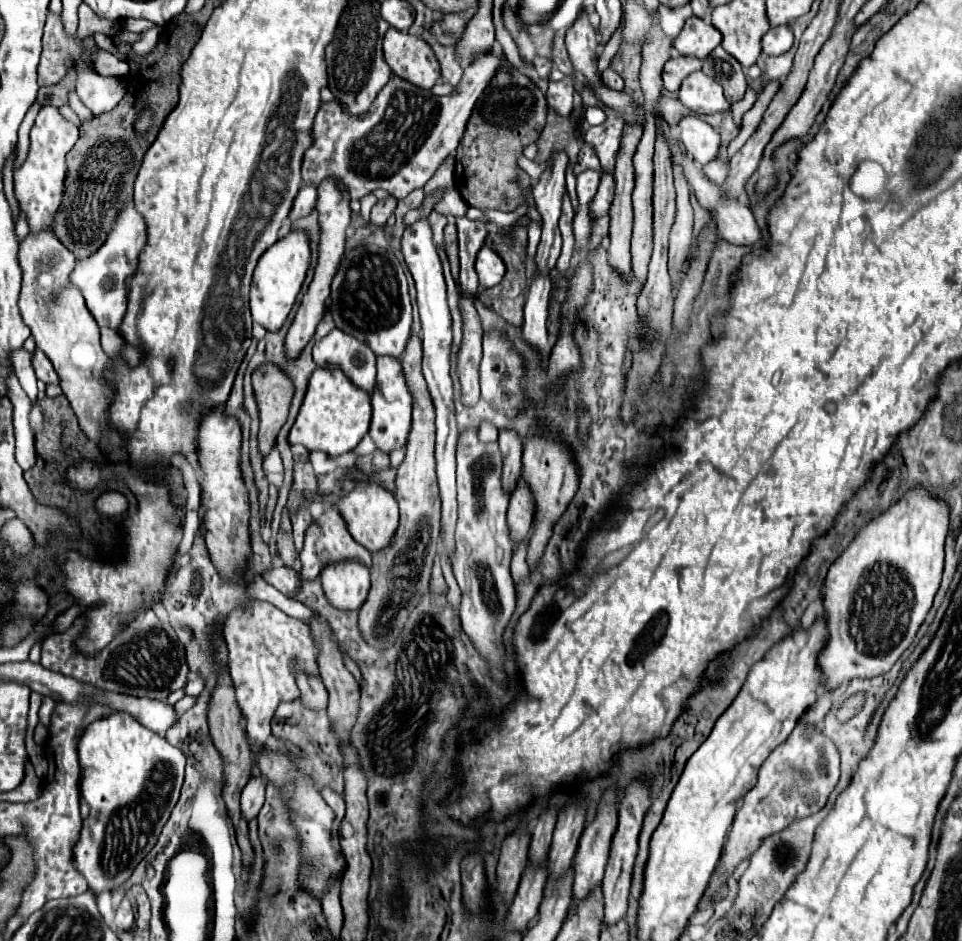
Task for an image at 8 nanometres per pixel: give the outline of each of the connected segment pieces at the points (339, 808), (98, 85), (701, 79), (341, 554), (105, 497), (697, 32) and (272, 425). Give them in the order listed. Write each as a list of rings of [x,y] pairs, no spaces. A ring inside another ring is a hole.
[[[322,789],[320,795],[322,795],[324,801],[336,811],[336,823],[340,823],[340,821],[344,819],[344,799],[342,799],[342,795],[338,795],[338,793],[332,791],[332,789]]]
[[[86,37],[82,41],[82,55],[76,63],[76,93],[94,115],[102,115],[122,101],[122,77],[98,75],[92,59],[96,51],[96,41]]]
[[[696,71],[684,79],[678,91],[678,101],[696,115],[712,115],[730,109],[730,103],[722,95],[722,85],[710,77],[704,77],[702,71]]]
[[[328,507],[324,511],[324,515],[314,521],[310,525],[310,529],[306,531],[306,541],[304,541],[304,549],[300,553],[300,561],[302,561],[302,579],[314,579],[320,575],[320,571],[326,567],[326,565],[332,565],[332,563],[342,563],[342,561],[358,561],[362,565],[366,565],[370,569],[372,565],[372,555],[368,549],[364,549],[362,545],[358,545],[348,529],[346,529],[346,523],[342,521],[340,513],[336,507]]]
[[[106,490],[96,499],[96,511],[104,517],[118,517],[128,511],[128,500],[118,491]]]
[[[690,17],[680,31],[680,35],[674,39],[674,49],[680,55],[692,55],[698,59],[706,59],[714,47],[720,45],[720,33],[718,29],[712,27],[712,23],[700,19],[700,17]]]
[[[264,363],[252,373],[252,385],[260,409],[258,447],[262,455],[268,455],[278,431],[286,423],[294,397],[294,383],[278,365]]]

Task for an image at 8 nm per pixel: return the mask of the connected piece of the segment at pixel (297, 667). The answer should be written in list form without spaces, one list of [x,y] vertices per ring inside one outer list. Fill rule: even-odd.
[[[254,601],[244,609],[234,609],[226,619],[224,639],[228,647],[228,667],[236,689],[236,701],[246,717],[246,733],[250,743],[260,749],[272,735],[270,719],[278,703],[300,697],[296,671],[320,677],[318,645],[310,635],[308,625],[286,617],[286,613],[274,609],[274,605],[266,601]]]

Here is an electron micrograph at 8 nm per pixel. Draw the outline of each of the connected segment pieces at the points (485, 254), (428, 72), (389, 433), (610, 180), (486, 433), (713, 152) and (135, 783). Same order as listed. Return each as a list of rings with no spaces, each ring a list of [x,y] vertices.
[[[484,245],[478,255],[476,255],[476,273],[480,279],[480,287],[494,287],[502,281],[504,277],[504,261],[500,259],[500,255],[490,249],[488,245]]]
[[[390,27],[384,37],[384,59],[392,73],[398,73],[398,77],[422,89],[432,89],[440,77],[440,65],[430,45],[394,27]]]
[[[380,357],[378,359],[378,381],[372,393],[372,423],[368,431],[376,447],[384,453],[404,447],[408,443],[410,417],[412,417],[412,397],[402,377],[402,365],[394,357]]]
[[[604,171],[600,185],[598,185],[598,191],[596,191],[594,199],[590,201],[590,217],[598,219],[598,217],[606,215],[612,205],[612,199],[614,199],[614,175]]]
[[[482,423],[482,425],[480,425],[480,431],[478,431],[478,439],[480,439],[482,443],[494,443],[494,441],[498,439],[498,431],[494,429],[494,425]]]
[[[690,115],[680,121],[680,129],[682,129],[680,139],[682,139],[688,155],[694,161],[706,165],[718,157],[722,139],[720,139],[720,133],[714,127],[710,127],[706,121]]]
[[[112,711],[108,717],[92,721],[78,741],[80,757],[80,813],[83,819],[82,833],[74,847],[74,861],[78,871],[86,877],[88,887],[98,895],[100,891],[112,891],[116,885],[124,885],[138,861],[142,861],[154,847],[164,823],[174,809],[180,787],[184,781],[184,753],[170,745],[158,733],[140,725],[130,713]]]

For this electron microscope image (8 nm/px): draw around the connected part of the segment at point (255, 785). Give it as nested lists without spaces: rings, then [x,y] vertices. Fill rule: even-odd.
[[[258,773],[252,775],[250,781],[246,783],[246,787],[242,789],[242,815],[244,815],[246,821],[256,817],[258,809],[262,809],[264,789],[266,789],[266,781]]]

